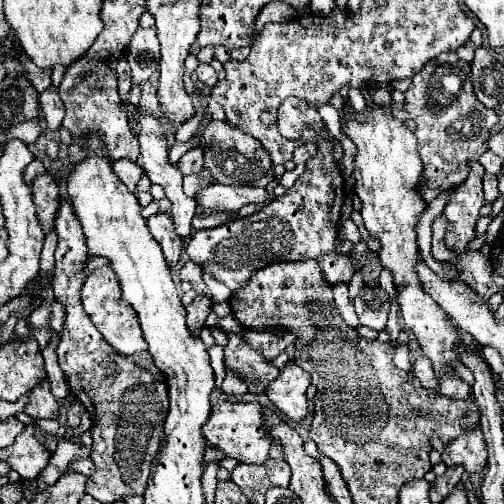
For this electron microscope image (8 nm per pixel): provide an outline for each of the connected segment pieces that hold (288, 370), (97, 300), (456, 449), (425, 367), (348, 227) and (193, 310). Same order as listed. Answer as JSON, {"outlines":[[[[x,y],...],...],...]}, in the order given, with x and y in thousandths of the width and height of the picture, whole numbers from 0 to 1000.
{"outlines":[[[[575,716],[563,724],[548,756],[536,760],[528,784],[575,835],[599,835],[611,823],[607,772],[615,768],[615,760],[615,744]]],[[[198,530],[175,542],[167,565],[163,565],[163,609],[190,645],[190,653],[202,661],[210,681],[218,681],[234,700],[262,704],[274,696],[290,696],[290,677],[282,669],[282,653],[274,641],[274,625],[266,613],[238,593],[238,562],[230,554],[230,542],[218,530]]],[[[944,851],[940,859],[901,871],[893,883],[885,883],[877,915],[889,927],[917,923],[925,938],[952,942],[964,927],[964,879],[960,879],[956,855]]],[[[843,706],[833,708],[819,722],[817,740],[833,752],[833,760],[837,760],[837,768],[845,768],[845,772],[869,772],[869,748],[861,744],[861,736],[857,736],[857,724],[853,724],[853,716]]],[[[687,435],[687,438],[675,442],[675,462],[679,462],[683,474],[690,474],[690,478],[698,478],[698,482],[706,482],[706,478],[714,474],[714,462],[710,462],[706,446],[702,446],[694,435]]],[[[389,585],[389,593],[369,609],[369,617],[373,617],[373,645],[377,645],[381,661],[393,665],[393,657],[405,649],[405,637],[417,625],[421,605],[425,605],[425,597],[417,589]]]]}

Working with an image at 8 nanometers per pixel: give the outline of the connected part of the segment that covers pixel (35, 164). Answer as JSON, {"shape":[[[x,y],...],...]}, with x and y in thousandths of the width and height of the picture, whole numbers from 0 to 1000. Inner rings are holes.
{"shape":[[[67,315],[56,331],[52,331],[52,347],[48,347],[48,355],[52,355],[52,363],[63,363],[63,355],[71,351],[71,347],[79,347],[79,343],[87,343],[91,335],[87,335],[87,323],[83,323],[83,315]]]}

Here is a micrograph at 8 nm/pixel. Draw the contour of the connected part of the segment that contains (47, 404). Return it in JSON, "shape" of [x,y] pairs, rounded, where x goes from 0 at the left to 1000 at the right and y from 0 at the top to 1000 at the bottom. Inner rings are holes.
{"shape":[[[91,756],[60,776],[60,800],[52,804],[48,819],[60,823],[63,831],[115,831],[119,800],[99,780]]]}

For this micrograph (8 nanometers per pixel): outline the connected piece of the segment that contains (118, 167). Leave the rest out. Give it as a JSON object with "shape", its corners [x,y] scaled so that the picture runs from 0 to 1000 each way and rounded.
{"shape":[[[234,315],[234,319],[222,323],[222,335],[226,335],[226,343],[234,347],[234,355],[238,355],[262,383],[270,379],[274,359],[286,351],[282,331],[278,331],[274,323],[266,323],[266,319],[242,319],[242,315]]]}

